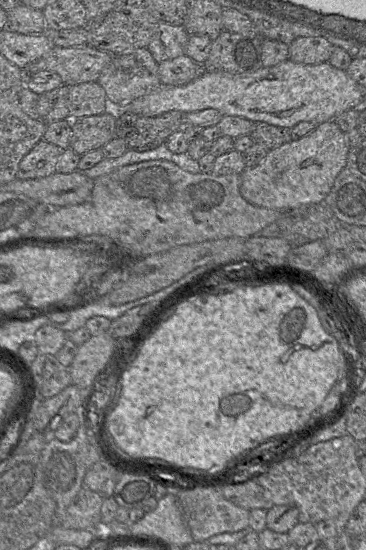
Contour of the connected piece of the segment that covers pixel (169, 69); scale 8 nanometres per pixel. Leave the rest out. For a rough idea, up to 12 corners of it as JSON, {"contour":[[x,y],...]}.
{"contour":[[182,55],[159,63],[161,85],[182,86],[203,67]]}

